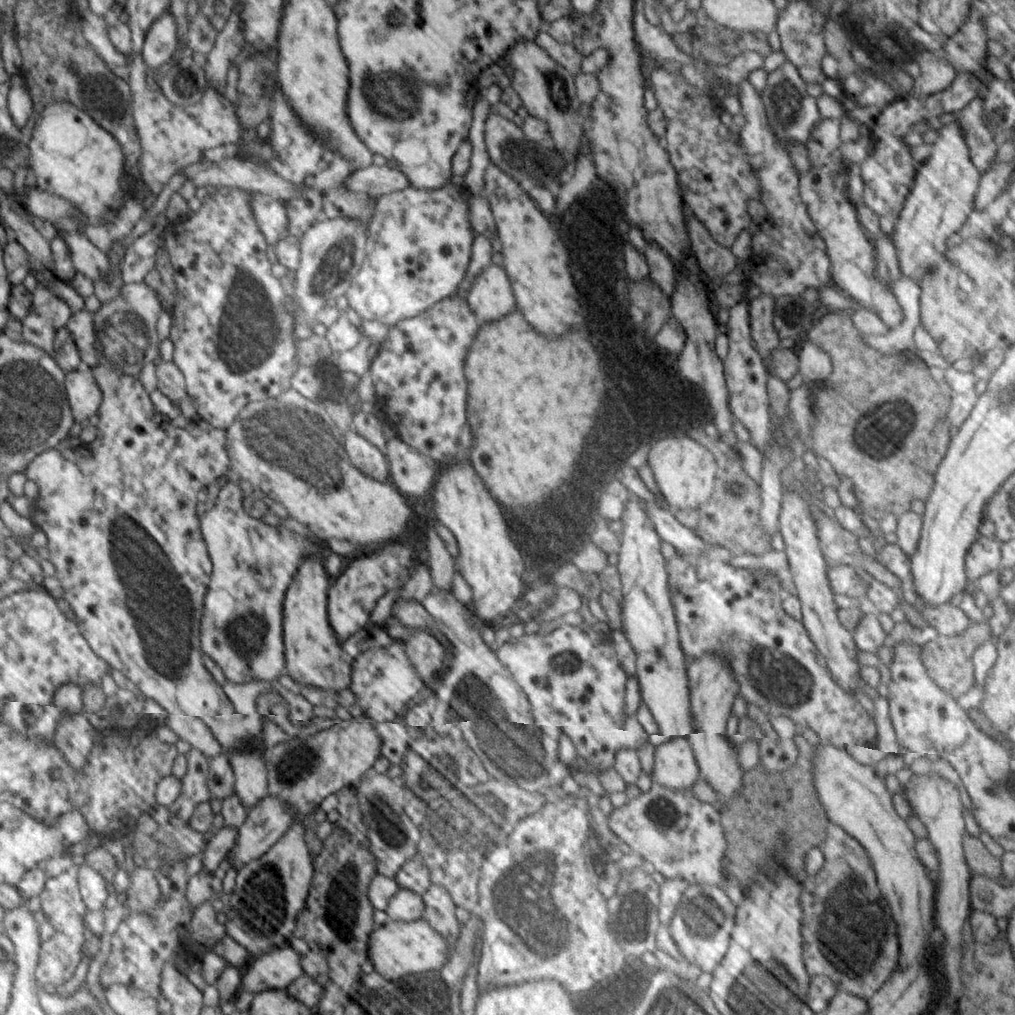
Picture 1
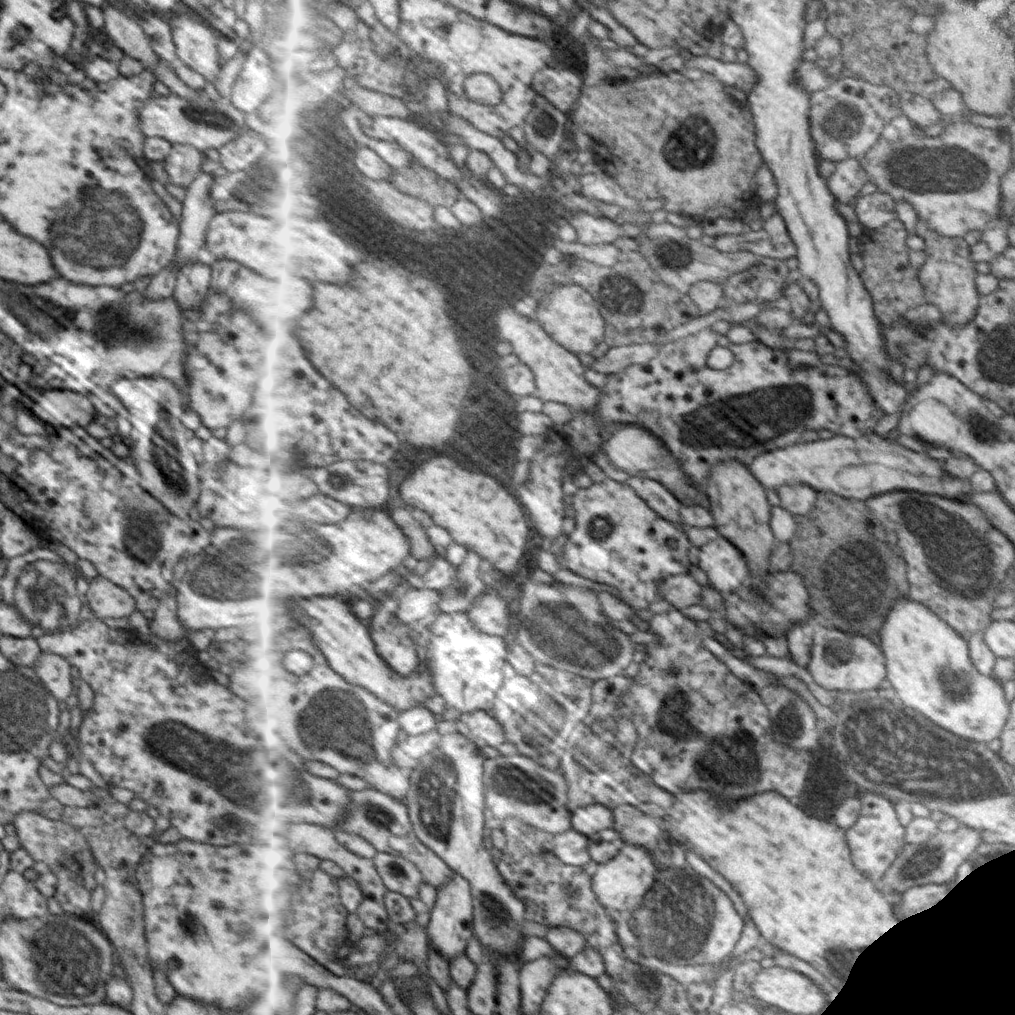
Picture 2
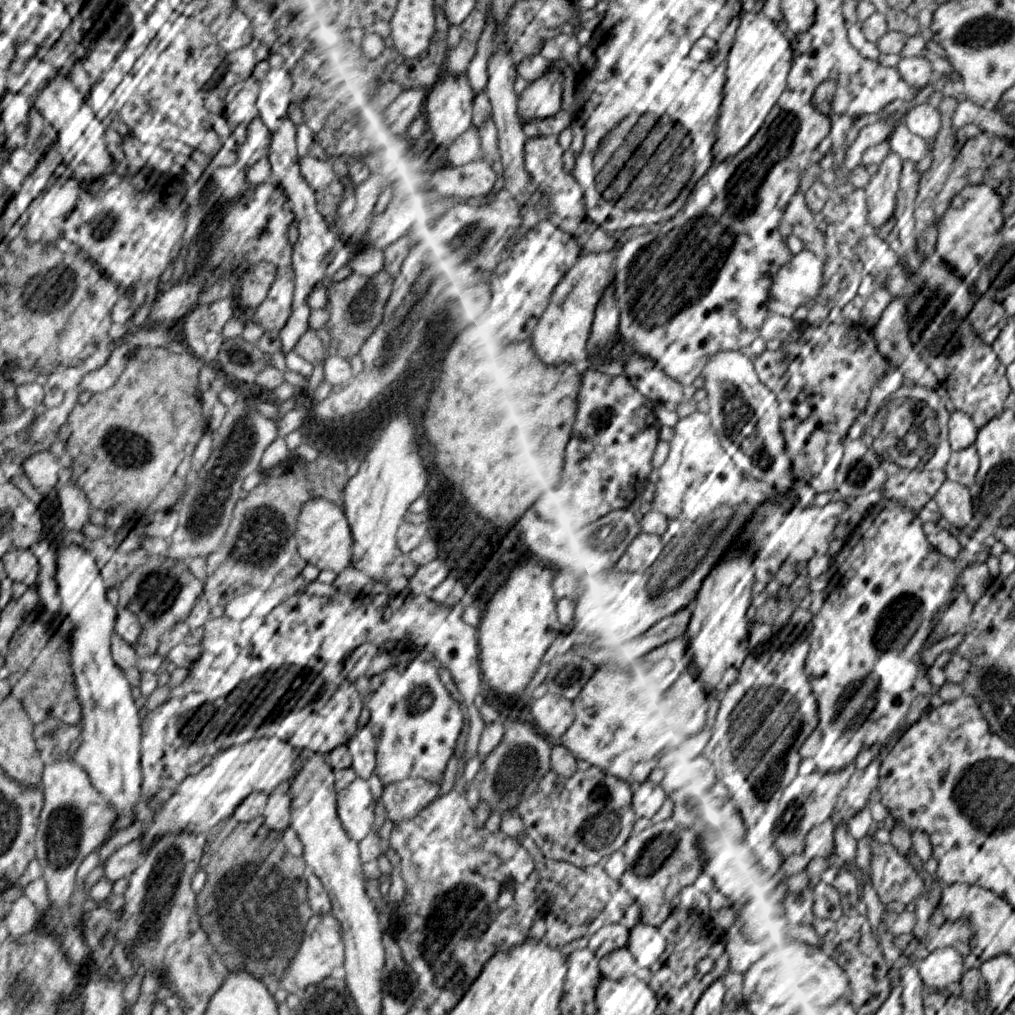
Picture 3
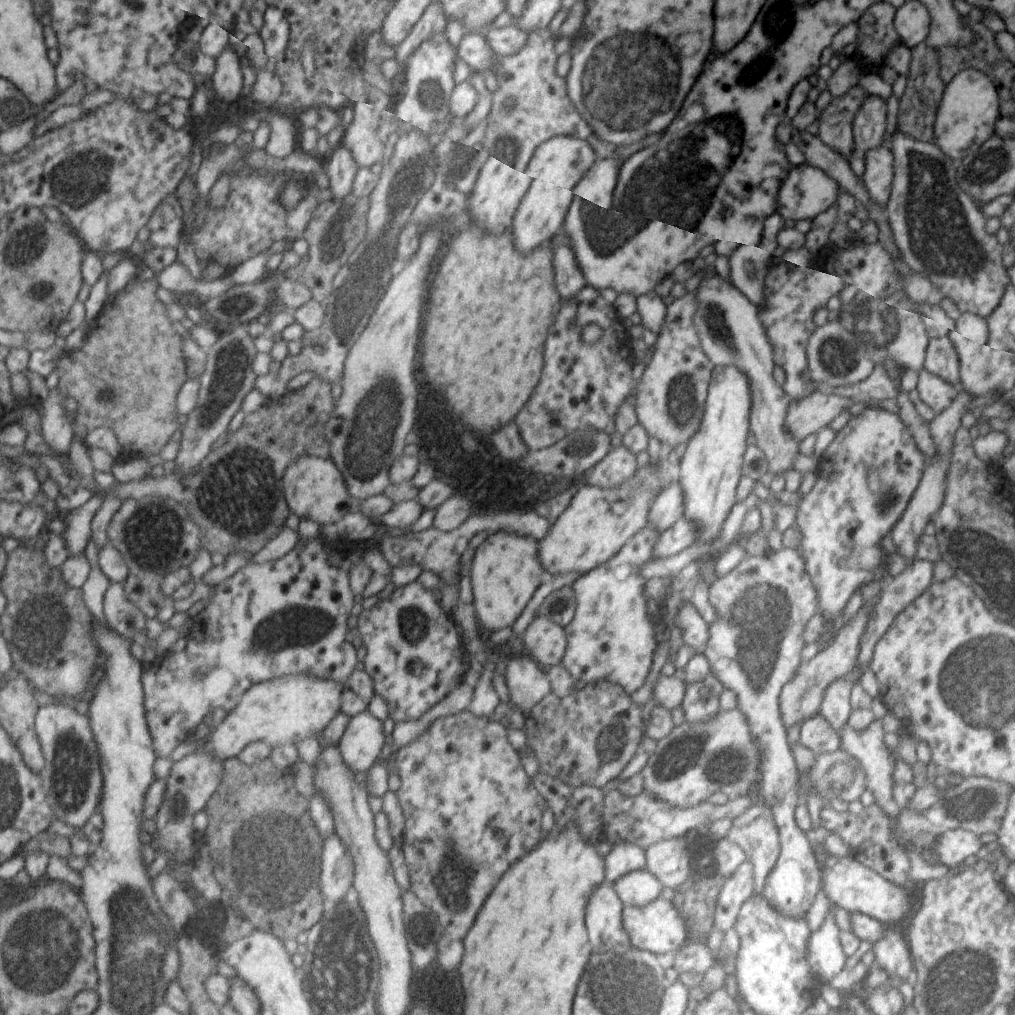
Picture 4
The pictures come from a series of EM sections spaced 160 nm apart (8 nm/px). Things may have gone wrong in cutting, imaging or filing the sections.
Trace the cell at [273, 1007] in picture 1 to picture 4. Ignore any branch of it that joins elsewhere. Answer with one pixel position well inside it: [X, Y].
[771, 974]

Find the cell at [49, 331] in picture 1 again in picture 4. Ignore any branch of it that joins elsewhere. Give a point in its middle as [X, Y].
[940, 235]

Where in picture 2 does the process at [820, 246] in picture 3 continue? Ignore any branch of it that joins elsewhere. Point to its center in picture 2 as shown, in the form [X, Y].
[1, 347]

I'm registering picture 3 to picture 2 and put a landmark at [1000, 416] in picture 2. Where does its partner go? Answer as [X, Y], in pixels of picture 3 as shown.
[31, 855]

